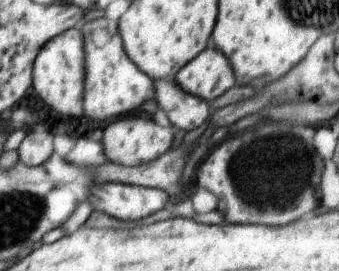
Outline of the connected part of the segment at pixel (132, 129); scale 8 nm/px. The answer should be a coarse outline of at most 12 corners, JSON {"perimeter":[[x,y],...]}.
{"perimeter":[[123,117],[103,129],[107,161],[142,166],[165,154],[171,127]]}

